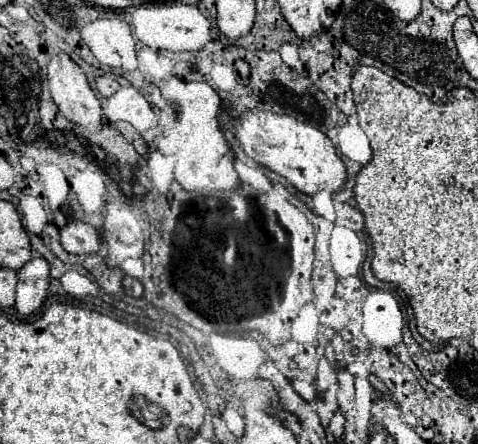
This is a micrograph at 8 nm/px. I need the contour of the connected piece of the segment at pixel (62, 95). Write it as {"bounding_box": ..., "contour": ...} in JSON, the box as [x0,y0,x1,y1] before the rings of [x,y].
{"bounding_box":[48,53,102,131],"contour":[[[58,53],[50,65],[48,65],[48,85],[50,85],[50,93],[52,93],[52,99],[56,103],[56,107],[60,109],[60,113],[76,123],[76,125],[82,125],[86,127],[88,131],[98,131],[100,125],[102,125],[102,109],[100,109],[100,101],[96,99],[94,91],[88,87],[88,81],[86,81],[86,75],[84,71],[66,55],[66,53]]]}

